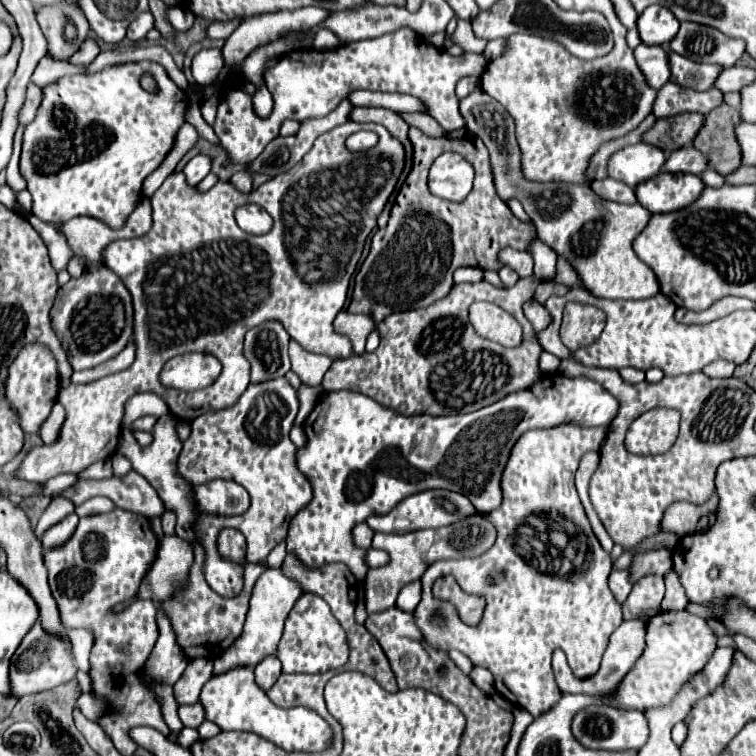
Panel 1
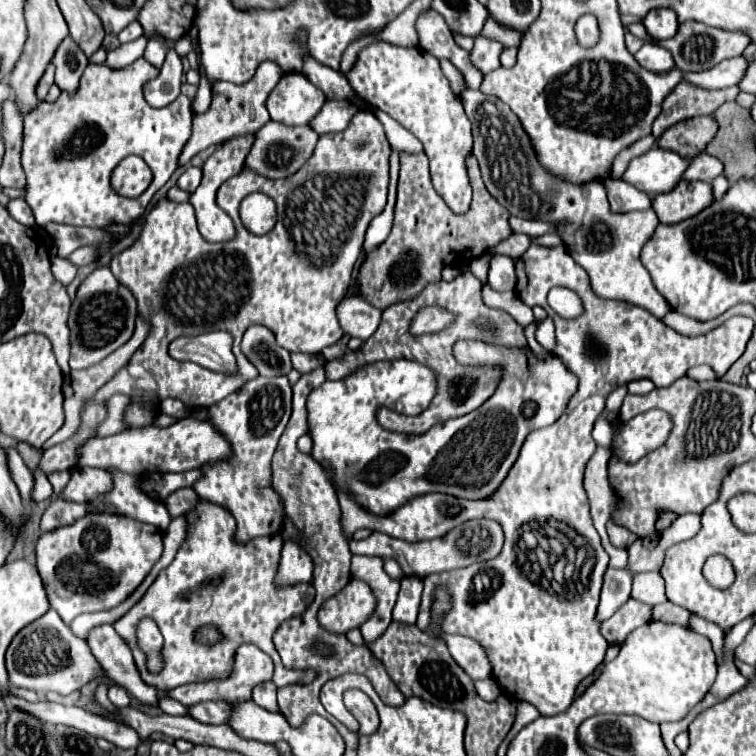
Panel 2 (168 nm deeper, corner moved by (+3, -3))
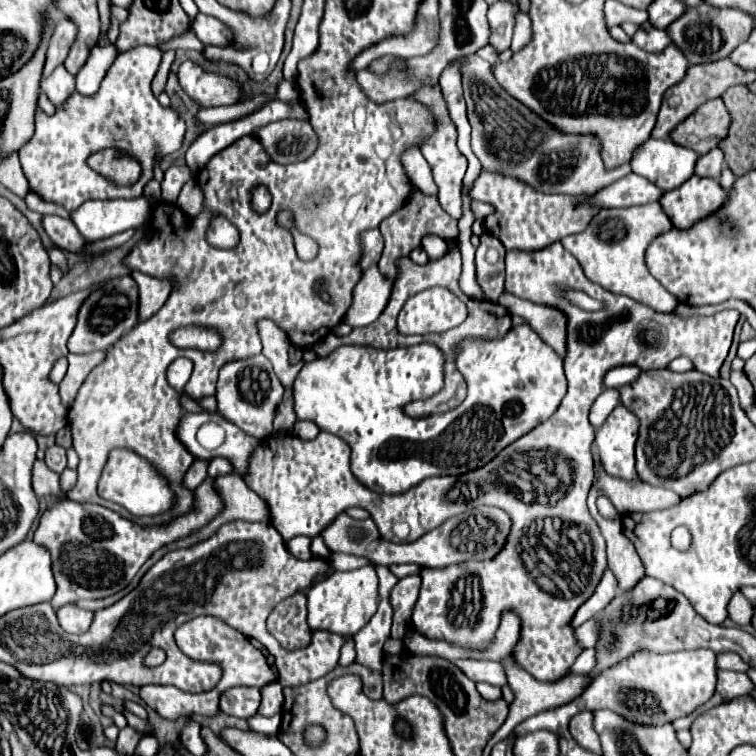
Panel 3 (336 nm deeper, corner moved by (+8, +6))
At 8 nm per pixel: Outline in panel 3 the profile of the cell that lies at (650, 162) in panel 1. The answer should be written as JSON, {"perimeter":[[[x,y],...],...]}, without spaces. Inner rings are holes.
{"perimeter":[[[651,138],[649,142],[645,142],[645,146],[637,148],[631,160],[631,168],[635,174],[669,192],[679,188],[695,174],[697,158],[697,152],[683,148],[673,140]]]}

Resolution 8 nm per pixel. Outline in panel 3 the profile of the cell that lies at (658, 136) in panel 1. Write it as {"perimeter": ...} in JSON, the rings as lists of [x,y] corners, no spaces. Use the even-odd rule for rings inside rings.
{"perimeter":[[[713,98],[701,104],[687,120],[683,120],[673,132],[675,144],[687,146],[699,154],[707,154],[717,148],[719,142],[729,134],[729,112],[721,98]]]}

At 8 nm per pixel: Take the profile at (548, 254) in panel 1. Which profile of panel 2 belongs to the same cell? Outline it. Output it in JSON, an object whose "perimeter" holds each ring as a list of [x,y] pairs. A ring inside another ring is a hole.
{"perimeter":[[[512,235],[512,237],[506,239],[502,245],[492,247],[488,253],[490,253],[490,255],[500,253],[500,255],[508,255],[508,257],[512,257],[512,259],[518,259],[518,257],[522,257],[522,255],[526,253],[526,249],[528,249],[530,245],[532,245],[532,237],[530,237],[530,235]]]}

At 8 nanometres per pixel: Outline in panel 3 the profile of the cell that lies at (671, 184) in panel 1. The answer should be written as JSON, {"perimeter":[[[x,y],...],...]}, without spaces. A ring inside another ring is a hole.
{"perimeter":[[[693,176],[677,190],[665,192],[659,202],[675,228],[689,230],[699,218],[709,218],[713,210],[725,206],[725,200],[727,192],[717,180]]]}

